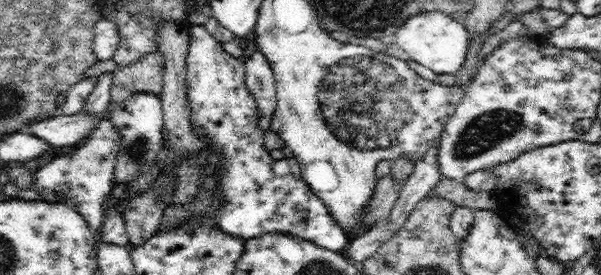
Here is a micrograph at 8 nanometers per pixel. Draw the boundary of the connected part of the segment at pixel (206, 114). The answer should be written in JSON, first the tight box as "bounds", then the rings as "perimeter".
{"bounds":[186,24,348,252],"perimeter":[[[192,24],[189,28],[190,31],[190,45],[188,50],[188,55],[186,56],[186,91],[188,96],[188,105],[190,108],[190,119],[192,124],[197,128],[200,128],[202,132],[205,133],[206,142],[209,143],[209,147],[206,149],[206,156],[209,156],[213,150],[209,148],[216,148],[221,153],[220,161],[218,165],[223,165],[223,174],[219,176],[219,182],[217,184],[217,191],[221,193],[221,196],[224,196],[220,200],[221,208],[219,208],[219,214],[217,214],[218,228],[223,229],[225,232],[232,234],[234,236],[243,237],[244,239],[257,238],[261,234],[275,234],[275,232],[282,232],[282,234],[290,234],[291,236],[299,236],[305,240],[310,240],[313,244],[321,246],[323,248],[328,248],[333,252],[339,251],[343,252],[343,246],[347,244],[348,234],[341,229],[339,223],[333,219],[333,215],[329,213],[326,204],[322,201],[321,198],[317,197],[312,191],[311,188],[303,181],[303,176],[301,175],[301,168],[294,164],[293,162],[287,161],[276,161],[273,160],[267,152],[266,147],[264,146],[264,130],[259,128],[257,121],[261,118],[261,113],[257,109],[257,103],[255,103],[255,97],[251,95],[251,91],[247,89],[245,85],[245,65],[244,59],[235,58],[232,55],[229,55],[224,49],[221,43],[211,36],[211,33],[205,28],[205,25],[201,24]]]}

